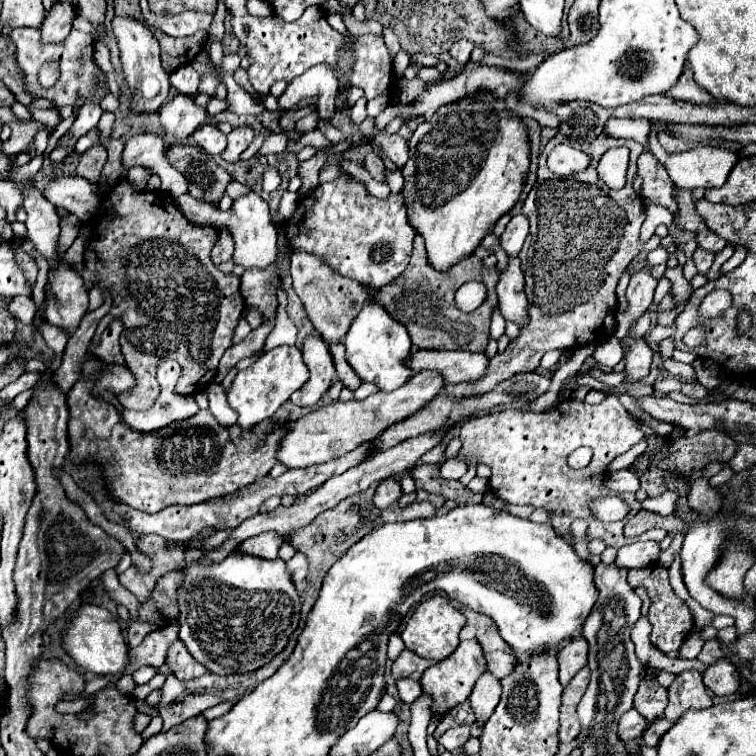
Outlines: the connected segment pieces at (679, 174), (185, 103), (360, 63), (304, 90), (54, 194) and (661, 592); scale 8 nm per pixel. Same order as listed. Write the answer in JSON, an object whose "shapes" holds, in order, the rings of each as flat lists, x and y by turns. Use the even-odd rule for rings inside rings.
{"shapes":[[[652,124,649,135,649,151,663,163,665,169,667,169,667,173,669,173,669,177,671,177,671,181,679,189,689,189,689,191,699,189,699,187,703,187,703,189,717,189,717,187,721,187,727,181,733,165,739,159,735,153,731,153,727,149,721,149,721,147,695,147,691,151,667,155,665,149,656,139,656,132,657,130]],[[177,95,173,101,159,109,161,127,167,135,167,147,183,143,201,123,205,123,207,111,191,101,189,95]],[[361,35,353,37,355,51,355,69,349,77,349,83,365,91,365,99,375,99,391,89,391,59,383,37]],[[317,65,299,75,289,83,285,93,279,97,281,109,291,109,301,99,317,95,317,113,321,118,329,120,335,114,335,95,337,81,333,81,333,71,329,65]],[[55,177,45,185,43,195,49,203,77,215,81,221,91,219,101,199,97,185,91,185,83,177]],[[661,565,655,567,643,567,643,569,631,569,629,571,629,583,631,587,635,585,643,585,649,593,649,597,653,599,653,609,651,609,651,623,653,623,653,633,649,637,649,641,663,653,671,653,677,651,681,647,681,643,685,641,685,637,691,633,693,629,693,617,689,613,689,607,673,593,671,585,669,585,669,577,667,577,667,569]]]}

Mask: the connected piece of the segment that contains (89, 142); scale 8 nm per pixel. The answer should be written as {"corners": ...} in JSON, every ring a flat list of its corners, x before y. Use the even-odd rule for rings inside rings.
{"corners":[[95,127,93,131,89,131,87,135,83,135,83,137,77,141,77,145,75,145,73,151,75,151,77,155,83,155,83,153,85,153,89,147,93,147,95,143,99,143,99,129,97,129,97,127]]}

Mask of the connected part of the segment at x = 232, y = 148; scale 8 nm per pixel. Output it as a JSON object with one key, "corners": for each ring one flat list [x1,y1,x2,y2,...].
{"corners":[[245,125,233,129,233,131,227,135,229,145,227,145,227,149,221,153,221,159,223,159,223,161,229,161,229,163,237,163,237,161,239,161,239,155,251,145,253,135,255,135,255,131,253,131,251,127,245,127]]}

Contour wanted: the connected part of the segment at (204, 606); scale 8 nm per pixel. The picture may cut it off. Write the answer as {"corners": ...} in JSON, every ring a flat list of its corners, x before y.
{"corners":[[233,551,225,563,213,565,209,561,191,561,185,565,185,571,185,587,179,591,179,639,189,653,215,675,239,675,265,667,285,649,291,633,299,627,301,597,283,559,265,561]]}

